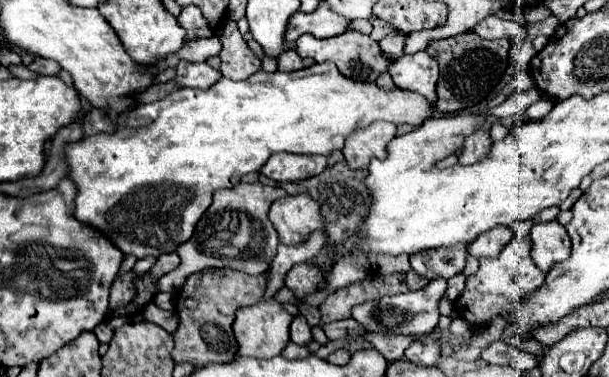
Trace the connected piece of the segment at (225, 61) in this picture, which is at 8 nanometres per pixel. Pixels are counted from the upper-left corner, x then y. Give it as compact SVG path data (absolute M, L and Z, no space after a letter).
M225 21L219 33L219 39L223 43L221 57L221 75L229 79L247 79L249 75L257 73L261 69L261 59L249 49L243 35L237 29L235 21Z

